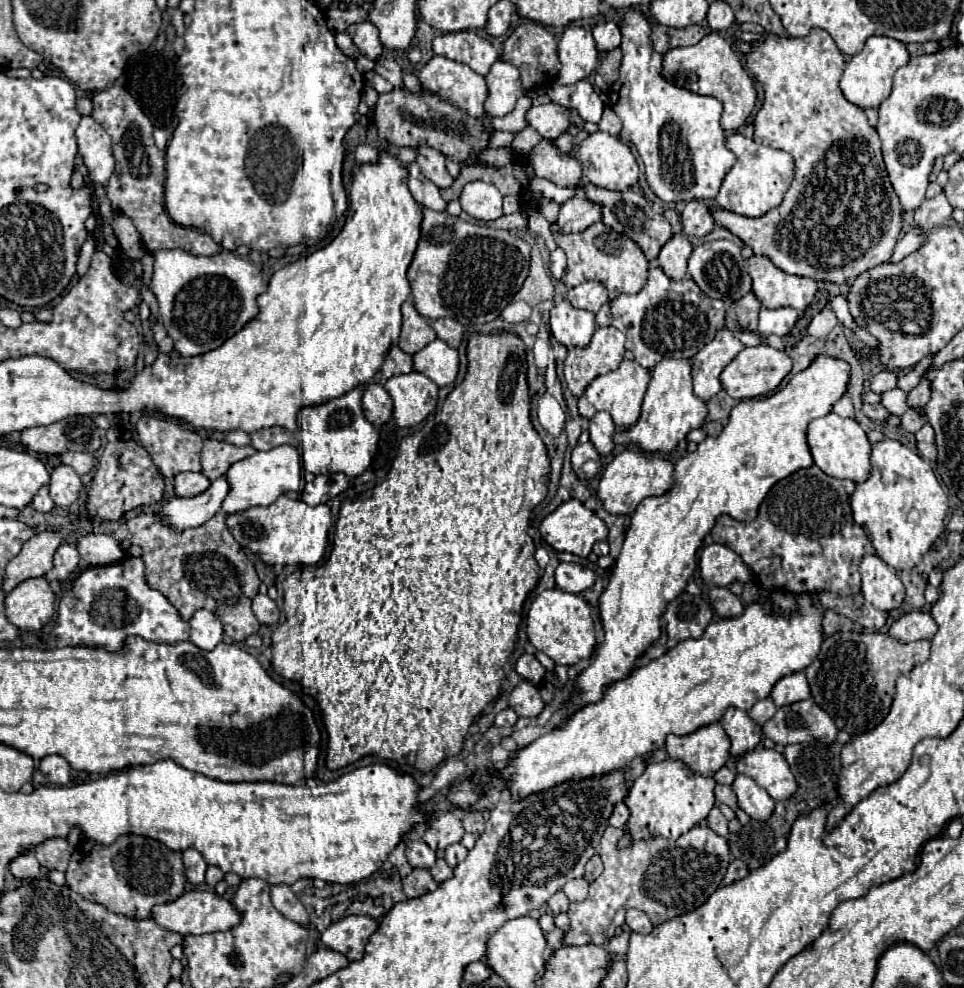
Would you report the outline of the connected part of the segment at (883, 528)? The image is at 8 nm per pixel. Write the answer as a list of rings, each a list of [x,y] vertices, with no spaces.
[[[882,439],[880,443],[872,445],[872,473],[864,483],[856,485],[856,491],[850,499],[854,521],[866,531],[876,555],[894,569],[912,569],[916,567],[924,553],[932,547],[938,535],[944,531],[944,519],[948,513],[948,497],[942,491],[938,479],[932,473],[930,463],[922,461],[918,453],[908,449],[896,439]]]

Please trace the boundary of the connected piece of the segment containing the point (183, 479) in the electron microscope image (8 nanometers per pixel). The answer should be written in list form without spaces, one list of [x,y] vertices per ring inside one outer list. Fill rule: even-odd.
[[[178,473],[174,491],[178,497],[196,497],[210,487],[210,479],[204,473]]]

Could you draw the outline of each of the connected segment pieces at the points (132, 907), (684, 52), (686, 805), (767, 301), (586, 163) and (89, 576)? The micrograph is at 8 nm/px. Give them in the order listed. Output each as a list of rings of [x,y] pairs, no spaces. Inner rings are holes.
[[[122,835],[108,847],[88,839],[80,841],[70,857],[66,885],[84,899],[102,903],[112,913],[122,913],[132,919],[148,919],[154,905],[174,901],[184,893],[186,875],[180,853],[148,837]]]
[[[714,31],[708,33],[706,37],[702,37],[702,41],[698,41],[696,45],[670,49],[664,55],[664,69],[662,71],[664,71],[664,77],[668,81],[672,81],[680,87],[686,87],[698,95],[710,95],[710,97],[720,99],[724,103],[722,127],[726,131],[738,131],[756,107],[758,91],[754,87],[752,77],[742,67],[738,53]]]
[[[664,759],[660,763],[648,763],[646,771],[632,783],[626,805],[630,809],[630,837],[624,837],[618,845],[624,847],[632,839],[652,839],[666,837],[678,839],[682,833],[690,831],[698,821],[706,819],[710,809],[714,807],[714,777],[704,777],[688,769],[688,765],[680,759]]]
[[[762,255],[748,259],[748,273],[752,277],[752,291],[766,309],[792,307],[804,311],[818,291],[814,279],[788,275]]]
[[[596,131],[588,135],[580,147],[578,147],[578,161],[582,165],[582,175],[592,185],[612,189],[612,191],[626,191],[638,181],[638,165],[628,145],[624,145],[618,137],[612,137],[610,133]]]
[[[126,557],[116,565],[90,567],[82,571],[74,581],[74,587],[60,599],[48,649],[90,645],[92,649],[102,647],[118,651],[132,635],[166,645],[176,645],[190,639],[190,625],[180,619],[178,611],[160,591],[154,591],[146,585],[144,561],[140,557]],[[114,589],[124,591],[132,601],[136,601],[136,605],[114,605]]]

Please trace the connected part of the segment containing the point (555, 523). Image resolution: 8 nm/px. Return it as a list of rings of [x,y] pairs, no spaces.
[[[578,499],[562,503],[540,523],[542,539],[556,551],[588,557],[592,545],[608,537],[608,529],[594,511],[586,509]]]

